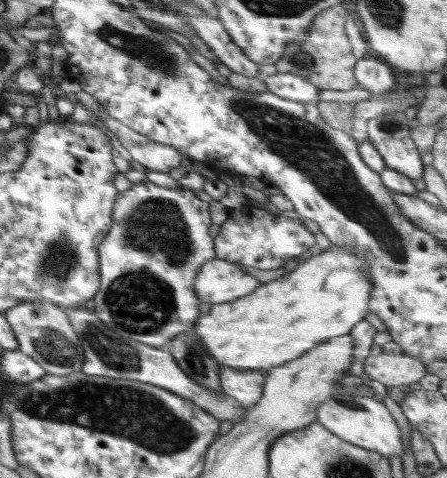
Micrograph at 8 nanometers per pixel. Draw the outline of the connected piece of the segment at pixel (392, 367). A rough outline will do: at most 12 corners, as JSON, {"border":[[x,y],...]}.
{"border":[[408,353],[364,360],[364,372],[386,387],[408,386],[428,374]]}

